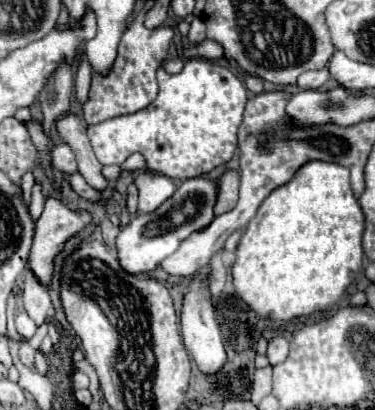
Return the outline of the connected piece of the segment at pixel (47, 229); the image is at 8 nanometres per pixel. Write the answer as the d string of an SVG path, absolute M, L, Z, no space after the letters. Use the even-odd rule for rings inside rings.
M47 198L45 210L35 224L35 240L27 262L41 284L51 282L53 256L63 248L65 240L77 234L91 216L87 212L73 212L63 200Z

